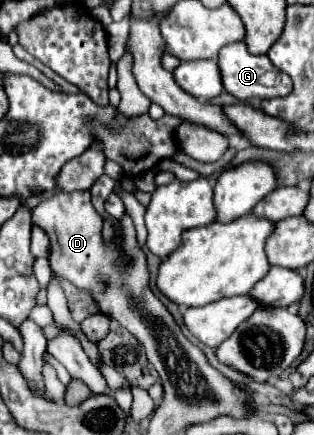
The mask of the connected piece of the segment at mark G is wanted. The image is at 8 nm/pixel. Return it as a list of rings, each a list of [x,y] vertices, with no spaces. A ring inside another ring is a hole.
[[[242,41],[238,43],[230,43],[226,47],[220,49],[218,53],[218,69],[220,69],[220,77],[222,77],[222,85],[224,89],[238,97],[238,99],[270,99],[270,97],[284,97],[292,91],[292,79],[288,79],[288,75],[284,75],[284,71],[276,69],[270,59],[266,55],[252,55],[248,53],[246,45]],[[270,77],[274,77],[274,81],[270,81]]]

